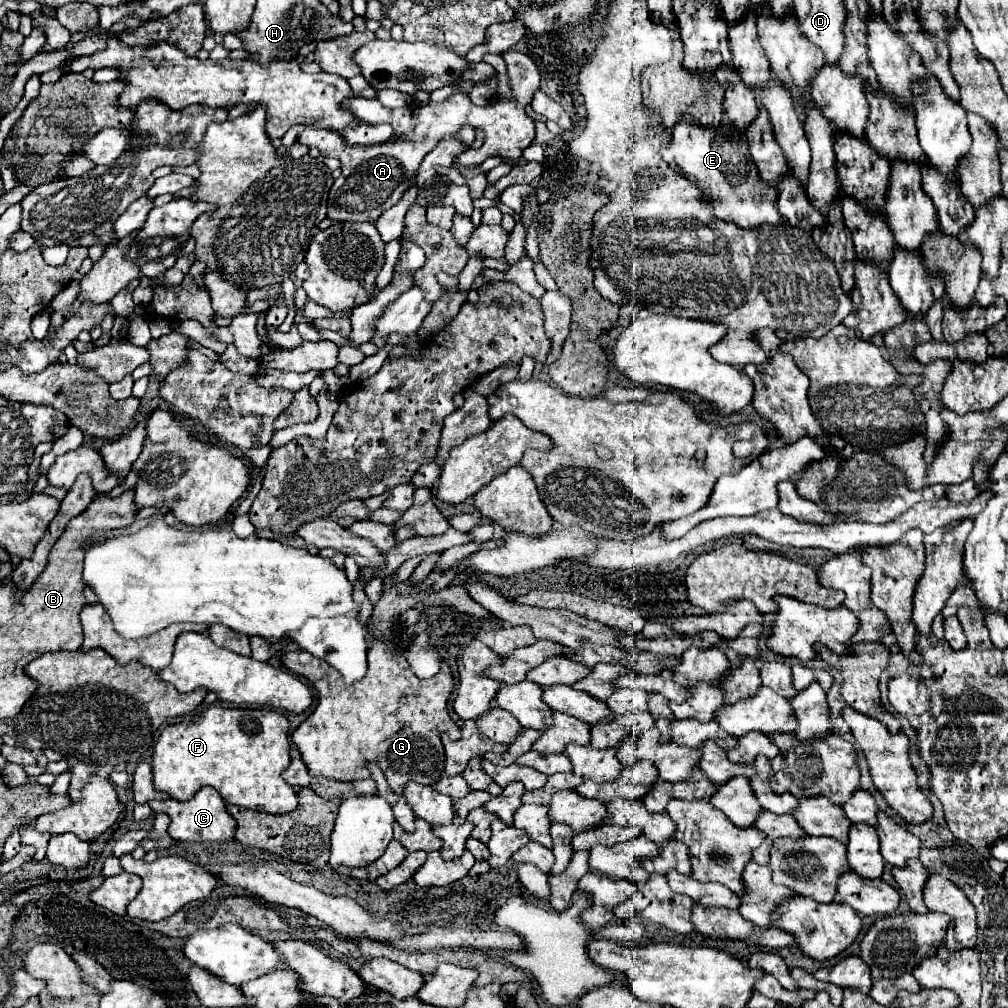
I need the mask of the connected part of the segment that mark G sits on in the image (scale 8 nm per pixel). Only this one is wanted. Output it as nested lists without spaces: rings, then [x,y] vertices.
[[[396,635],[392,639],[368,639],[368,671],[352,685],[346,685],[334,667],[312,657],[308,651],[282,653],[282,665],[312,683],[318,695],[316,709],[292,733],[292,741],[310,775],[336,781],[366,779],[370,773],[364,763],[374,761],[396,793],[402,793],[402,785],[408,781],[432,785],[442,777],[444,747],[440,733],[460,739],[460,727],[448,715],[454,679],[444,659],[438,675],[418,679],[410,669],[404,655],[406,649],[400,647],[400,641]]]

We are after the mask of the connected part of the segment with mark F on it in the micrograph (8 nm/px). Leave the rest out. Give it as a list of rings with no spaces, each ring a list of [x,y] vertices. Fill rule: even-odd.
[[[216,705],[194,723],[172,723],[154,745],[154,785],[176,801],[186,801],[210,785],[230,805],[274,815],[290,813],[298,805],[298,795],[282,779],[282,771],[290,765],[288,727],[288,719],[278,711]]]

